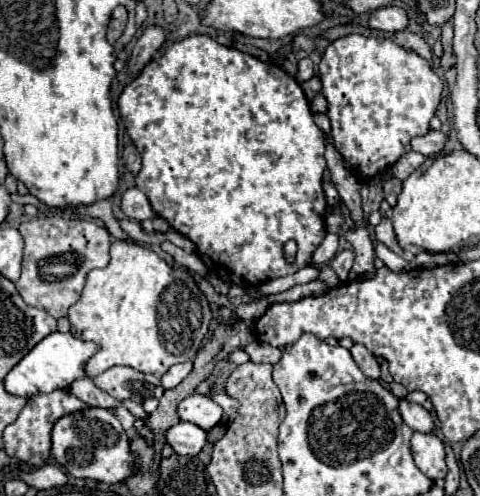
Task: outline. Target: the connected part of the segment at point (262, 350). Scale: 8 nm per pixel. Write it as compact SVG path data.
M257 340L247 344L243 350L249 354L251 362L269 362L269 364L275 364L281 358L281 350L279 348L269 346L269 344L261 344Z

